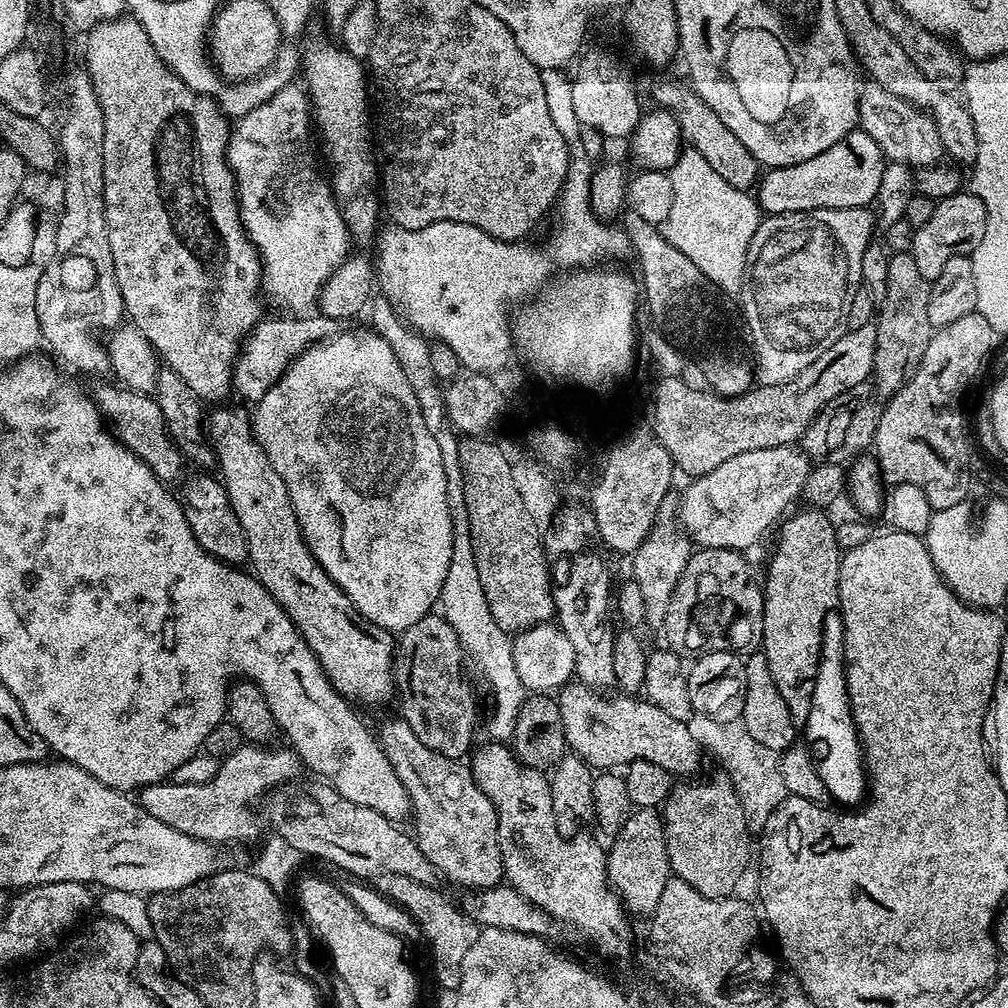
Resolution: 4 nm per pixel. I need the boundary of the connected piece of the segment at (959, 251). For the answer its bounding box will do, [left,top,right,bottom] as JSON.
[911,190,986,282]

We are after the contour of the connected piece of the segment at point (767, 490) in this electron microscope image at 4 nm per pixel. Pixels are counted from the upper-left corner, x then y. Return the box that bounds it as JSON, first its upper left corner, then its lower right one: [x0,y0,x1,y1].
[677,445,812,551]

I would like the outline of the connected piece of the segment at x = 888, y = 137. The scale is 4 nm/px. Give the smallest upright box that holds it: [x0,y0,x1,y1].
[859,95,945,168]

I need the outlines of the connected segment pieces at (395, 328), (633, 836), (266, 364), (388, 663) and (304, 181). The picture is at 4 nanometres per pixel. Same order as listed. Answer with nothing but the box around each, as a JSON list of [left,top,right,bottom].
[[371,298,460,496],[606,808,670,918],[233,314,338,404],[206,406,394,704],[227,82,350,314]]

